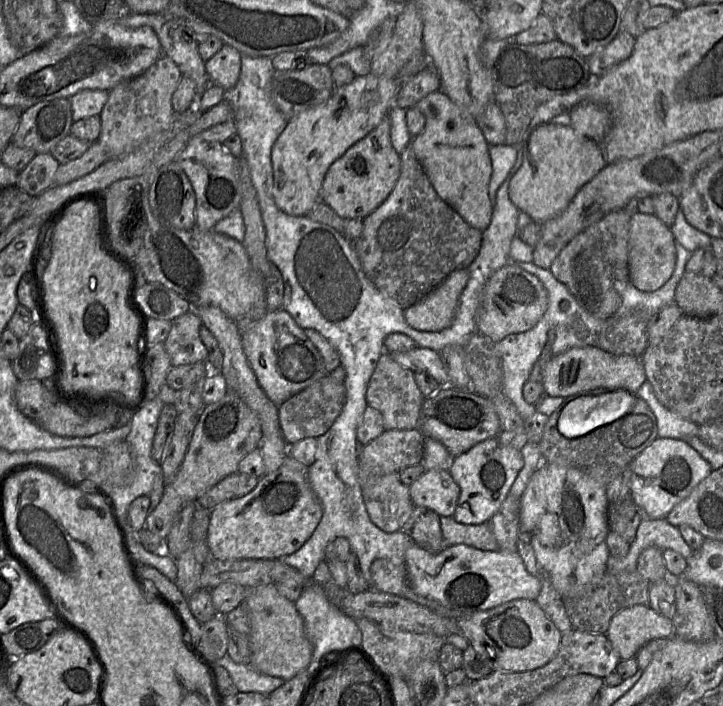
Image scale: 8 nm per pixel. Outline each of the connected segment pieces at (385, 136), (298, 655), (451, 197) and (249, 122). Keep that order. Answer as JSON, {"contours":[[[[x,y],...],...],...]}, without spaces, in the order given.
{"contours":[[[[387,115],[374,130],[352,145],[328,168],[320,191],[320,201],[331,207],[344,220],[363,220],[381,205],[394,189],[401,172],[401,160],[400,154],[392,146],[390,128],[390,119]]],[[[275,583],[248,589],[244,602],[250,611],[249,664],[261,674],[287,681],[311,663],[313,646],[305,635],[303,618],[294,602],[278,592]]],[[[441,90],[428,94],[414,107],[425,116],[423,131],[411,142],[417,160],[438,196],[470,226],[483,232],[490,223],[493,211],[488,196],[492,173],[489,144],[474,118]]],[[[241,55],[238,82],[233,88],[224,90],[223,95],[223,101],[228,103],[234,111],[234,122],[242,141],[242,157],[246,161],[256,193],[261,188],[265,190],[265,183],[268,183],[268,153],[272,154],[273,145],[288,122],[276,108],[271,97],[270,87],[274,71],[271,57]]]]}

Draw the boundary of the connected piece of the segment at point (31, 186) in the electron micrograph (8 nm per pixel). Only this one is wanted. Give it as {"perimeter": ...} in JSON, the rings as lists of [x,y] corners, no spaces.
{"perimeter":[[[36,154],[19,173],[16,186],[31,196],[37,197],[54,185],[60,163],[50,154]]]}

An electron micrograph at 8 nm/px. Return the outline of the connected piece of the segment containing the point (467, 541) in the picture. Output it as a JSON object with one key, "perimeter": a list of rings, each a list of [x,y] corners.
{"perimeter":[[[440,516],[439,524],[446,548],[466,545],[480,551],[499,550],[499,545],[488,522],[478,525],[463,525],[456,523],[452,516]]]}

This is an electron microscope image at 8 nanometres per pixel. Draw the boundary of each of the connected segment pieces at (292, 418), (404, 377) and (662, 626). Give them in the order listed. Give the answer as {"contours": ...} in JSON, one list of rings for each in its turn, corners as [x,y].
{"contours":[[[[329,375],[290,397],[277,408],[281,434],[286,443],[291,445],[305,438],[316,439],[325,434],[340,415],[345,399],[343,382],[335,381]]],[[[387,351],[379,357],[365,396],[367,406],[376,409],[381,414],[384,430],[418,428],[420,410],[425,397],[414,380],[414,372],[395,362]]],[[[635,605],[612,617],[606,636],[620,660],[628,660],[646,643],[674,636],[674,625],[648,605]]]]}

